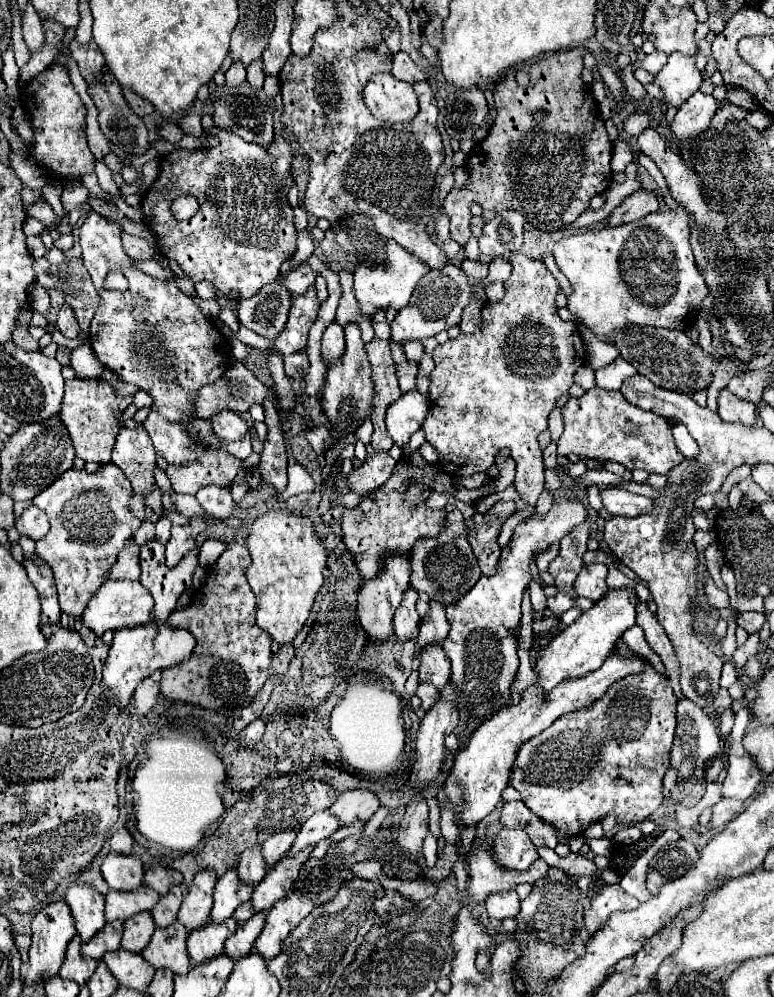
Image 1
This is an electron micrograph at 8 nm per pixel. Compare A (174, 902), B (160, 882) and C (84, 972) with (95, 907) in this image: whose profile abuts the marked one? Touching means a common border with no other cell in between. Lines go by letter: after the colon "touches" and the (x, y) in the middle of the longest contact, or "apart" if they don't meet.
A: apart
B: apart
C: touches (80, 938)

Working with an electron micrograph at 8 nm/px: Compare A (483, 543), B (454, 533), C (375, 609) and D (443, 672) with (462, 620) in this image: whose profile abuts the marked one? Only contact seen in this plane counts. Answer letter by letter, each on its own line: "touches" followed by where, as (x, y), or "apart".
A: touches (496, 567)
B: touches (465, 594)
C: apart
D: touches (450, 661)

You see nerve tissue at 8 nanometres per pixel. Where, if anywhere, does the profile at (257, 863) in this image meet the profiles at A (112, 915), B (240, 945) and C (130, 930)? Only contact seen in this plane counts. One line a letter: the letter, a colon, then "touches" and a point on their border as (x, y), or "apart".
A: apart
B: apart
C: apart

